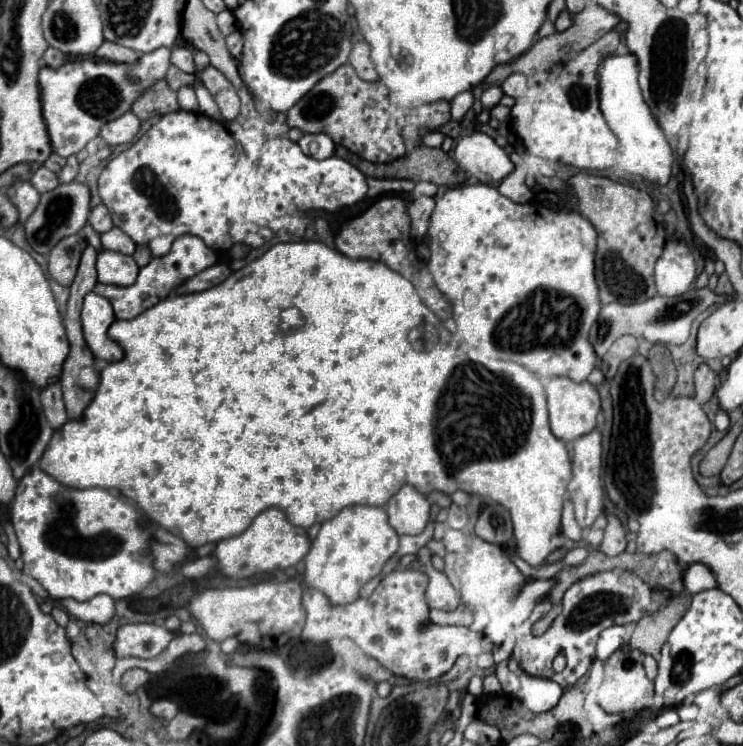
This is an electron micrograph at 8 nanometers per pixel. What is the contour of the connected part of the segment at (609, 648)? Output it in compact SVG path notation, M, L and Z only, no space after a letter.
M612 625L600 633L598 647L596 647L596 657L600 661L606 661L626 639L626 627L624 625Z

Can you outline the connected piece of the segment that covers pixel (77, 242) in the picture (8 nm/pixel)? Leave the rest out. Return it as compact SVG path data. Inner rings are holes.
M80 233L68 235L58 245L54 245L48 257L48 271L52 279L56 279L60 285L66 285L66 287L72 285L78 271L80 257L86 247L88 247L88 241Z

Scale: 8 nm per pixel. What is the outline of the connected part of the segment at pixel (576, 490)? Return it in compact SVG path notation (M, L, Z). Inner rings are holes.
M600 427L578 437L572 443L572 481L568 483L568 493L574 503L576 521L582 529L592 527L596 517L602 513L602 485L600 485L600 469L602 469L602 433Z

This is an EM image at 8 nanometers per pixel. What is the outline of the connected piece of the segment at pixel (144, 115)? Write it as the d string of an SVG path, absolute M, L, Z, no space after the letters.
M166 79L156 81L150 89L146 89L132 105L132 113L136 113L140 119L148 119L150 115L166 115L172 111L178 111L176 91L168 87Z

